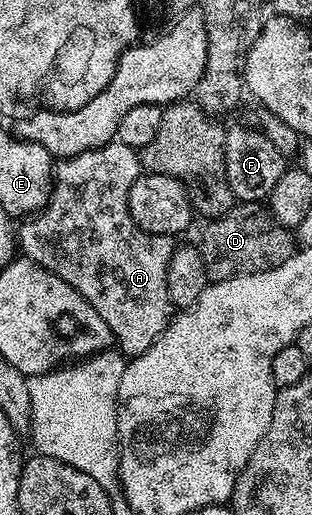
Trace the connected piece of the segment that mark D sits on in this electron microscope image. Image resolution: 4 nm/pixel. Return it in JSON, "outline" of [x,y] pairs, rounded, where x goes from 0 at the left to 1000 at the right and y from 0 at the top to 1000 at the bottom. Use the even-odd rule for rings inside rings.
{"outline":[[[753,394],[744,406],[676,425],[635,480],[647,491],[663,534],[692,548],[744,534],[804,532],[891,518],[942,493],[949,462],[939,449],[881,429],[837,394]]]}

